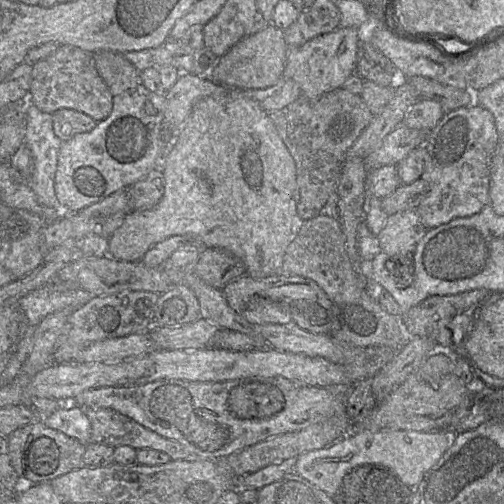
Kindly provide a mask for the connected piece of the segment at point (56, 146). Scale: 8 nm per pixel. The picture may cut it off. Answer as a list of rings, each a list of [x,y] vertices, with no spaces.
[[[31,105],[26,114],[26,145],[33,158],[30,187],[37,201],[53,209],[63,208],[55,193],[55,174],[58,156],[64,141],[53,130],[53,116]]]

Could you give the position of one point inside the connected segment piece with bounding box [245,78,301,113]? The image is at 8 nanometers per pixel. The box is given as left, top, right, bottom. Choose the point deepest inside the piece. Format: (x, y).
(285, 91)

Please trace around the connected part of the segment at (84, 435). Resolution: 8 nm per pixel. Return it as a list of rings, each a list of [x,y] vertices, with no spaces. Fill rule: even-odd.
[[[75,404],[60,406],[43,423],[46,427],[77,440],[85,447],[91,443],[91,424],[85,410]]]

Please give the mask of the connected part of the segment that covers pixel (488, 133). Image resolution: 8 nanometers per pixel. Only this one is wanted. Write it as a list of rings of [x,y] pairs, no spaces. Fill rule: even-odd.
[[[476,103],[446,112],[438,124],[426,133],[426,140],[423,144],[426,160],[421,179],[427,182],[429,190],[415,210],[422,225],[427,230],[446,224],[456,218],[472,216],[490,203],[490,167],[498,139],[499,133],[493,115]]]

